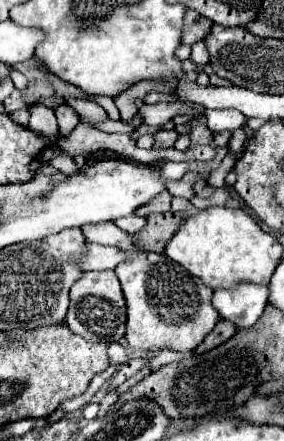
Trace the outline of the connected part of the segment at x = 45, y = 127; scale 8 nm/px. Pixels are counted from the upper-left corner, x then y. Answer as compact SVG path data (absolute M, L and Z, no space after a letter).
M33 103L29 105L31 121L29 129L39 135L57 135L57 117L51 107L45 107L43 103Z

